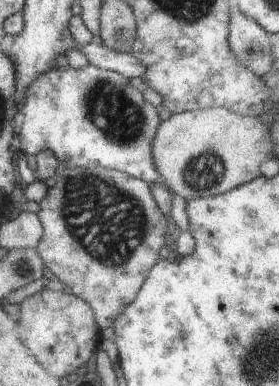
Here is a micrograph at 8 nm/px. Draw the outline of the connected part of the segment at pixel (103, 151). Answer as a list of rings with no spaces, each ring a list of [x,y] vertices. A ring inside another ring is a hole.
[[[90,64],[79,71],[70,66],[62,71],[56,68],[49,70],[35,78],[27,88],[23,104],[20,105],[16,134],[19,151],[36,156],[40,151],[49,150],[58,162],[74,167],[104,167],[125,172],[149,185],[162,183],[151,151],[152,139],[161,122],[156,107],[144,100],[143,93],[130,85],[127,76]]]

